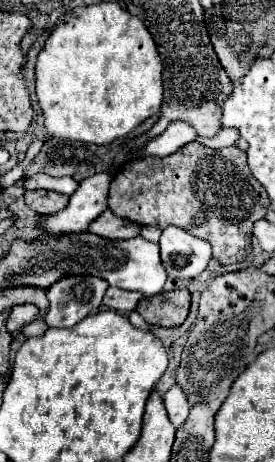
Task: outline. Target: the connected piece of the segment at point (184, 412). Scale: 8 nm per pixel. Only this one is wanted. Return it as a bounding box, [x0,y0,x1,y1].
[164,385,190,429]

